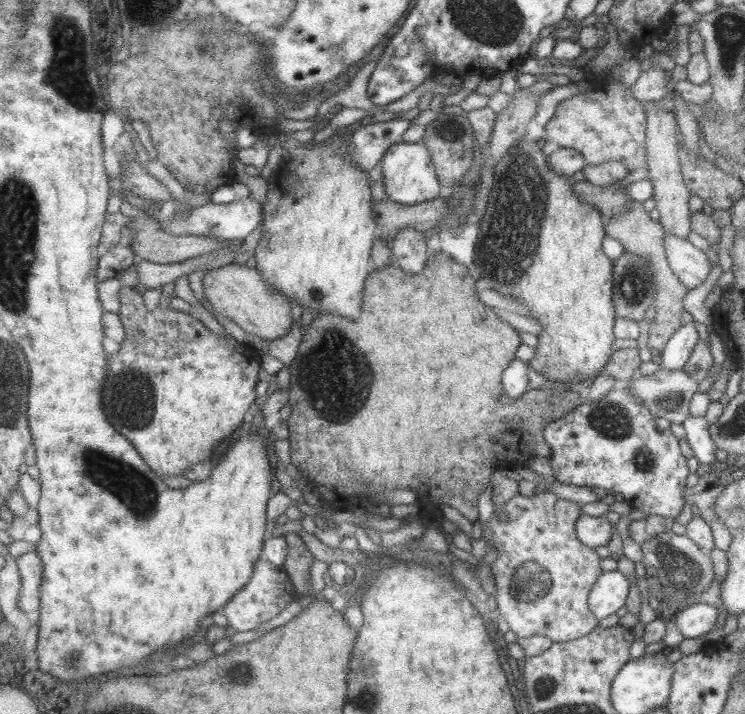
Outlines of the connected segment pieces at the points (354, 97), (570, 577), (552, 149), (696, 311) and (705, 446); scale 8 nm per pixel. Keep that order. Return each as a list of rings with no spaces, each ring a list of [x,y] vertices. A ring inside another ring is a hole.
[[[377,59],[369,60],[367,64],[363,64],[361,69],[355,72],[350,81],[337,92],[331,95],[331,106],[341,104],[345,108],[360,108],[361,110],[375,110],[376,104],[371,102],[368,97],[368,80],[372,70],[376,68]]]
[[[539,490],[539,493],[530,496],[522,496],[517,493],[512,496],[507,502],[502,504],[501,510],[504,512],[504,517],[498,516],[499,508],[493,505],[493,514],[490,521],[487,523],[487,527],[483,529],[482,539],[485,541],[485,546],[488,549],[491,547],[497,554],[497,560],[494,560],[489,566],[491,568],[491,576],[493,576],[494,586],[496,588],[495,596],[493,597],[496,602],[496,607],[499,612],[499,617],[504,619],[509,629],[516,638],[523,638],[527,636],[533,636],[539,634],[541,636],[546,636],[553,643],[565,642],[568,640],[573,640],[579,638],[580,636],[585,636],[593,627],[597,626],[598,620],[589,612],[587,606],[587,595],[590,591],[591,585],[595,582],[595,579],[603,572],[599,569],[599,557],[593,548],[585,546],[582,542],[577,540],[575,537],[574,522],[577,517],[580,517],[580,503],[575,501],[569,501],[566,499],[559,499],[555,497],[552,493],[546,490]]]
[[[541,140],[540,149],[545,152],[546,166],[557,176],[571,177],[574,172],[583,168],[583,157],[572,148],[559,148],[554,142]]]
[[[715,263],[713,267],[710,267],[705,281],[698,287],[690,289],[682,300],[683,310],[692,316],[693,321],[703,324],[706,327],[711,327],[713,313],[710,310],[705,310],[703,301],[713,286],[716,285],[721,274],[722,270],[719,264]]]
[[[687,415],[681,423],[684,428],[685,440],[687,440],[692,455],[699,464],[709,464],[713,462],[716,446],[713,444],[708,433],[708,422],[703,416],[694,417]]]

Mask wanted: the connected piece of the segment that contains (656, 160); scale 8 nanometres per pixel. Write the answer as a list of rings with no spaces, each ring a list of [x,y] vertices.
[[[646,101],[642,103],[646,116],[646,179],[651,183],[651,200],[658,211],[658,223],[667,233],[686,238],[690,232],[690,210],[688,207],[689,191],[684,183],[684,176],[680,171],[678,157],[678,130],[674,114],[664,107],[660,101]]]

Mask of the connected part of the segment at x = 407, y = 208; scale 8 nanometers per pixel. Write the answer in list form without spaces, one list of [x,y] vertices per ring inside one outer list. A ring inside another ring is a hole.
[[[435,197],[417,204],[399,204],[391,200],[375,201],[374,221],[376,236],[392,246],[394,236],[403,228],[424,232],[433,228],[446,215],[443,197]]]

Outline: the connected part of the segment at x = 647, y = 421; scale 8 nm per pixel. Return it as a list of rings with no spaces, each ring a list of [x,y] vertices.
[[[614,388],[603,395],[599,402],[585,400],[544,426],[542,437],[550,450],[548,459],[552,476],[561,484],[597,486],[612,495],[621,494],[629,507],[639,509],[646,516],[659,515],[673,520],[687,502],[683,501],[682,490],[689,471],[686,458],[679,452],[678,439],[669,430],[657,430],[655,417],[645,405],[635,400],[627,388]]]

